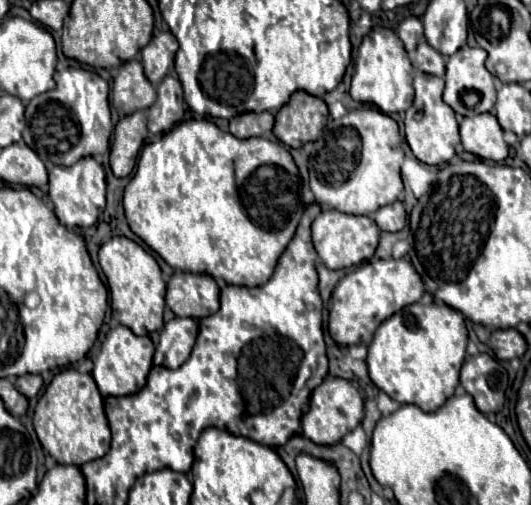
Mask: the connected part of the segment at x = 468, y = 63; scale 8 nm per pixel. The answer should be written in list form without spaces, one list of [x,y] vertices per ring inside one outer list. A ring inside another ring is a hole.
[[[461,46],[453,56],[447,58],[447,76],[445,76],[445,92],[443,100],[461,116],[477,116],[483,112],[491,112],[495,104],[495,86],[493,76],[485,68],[487,52],[479,46]]]

